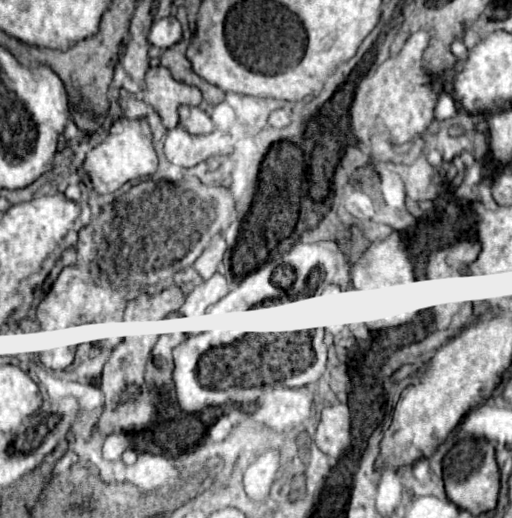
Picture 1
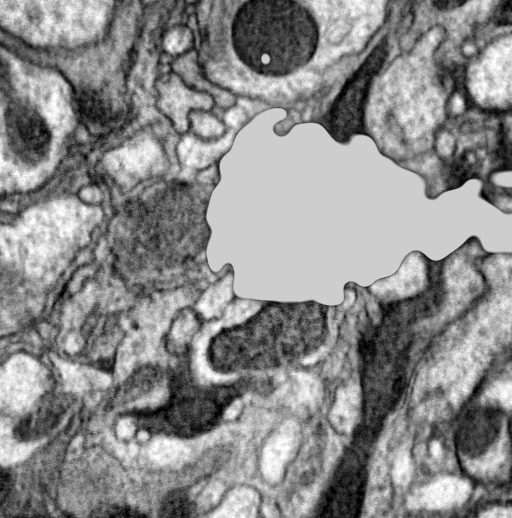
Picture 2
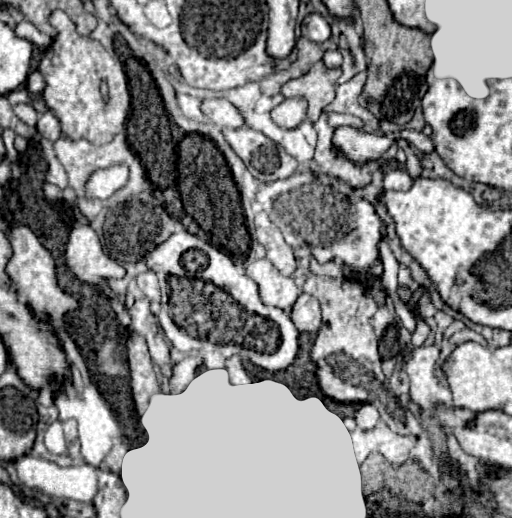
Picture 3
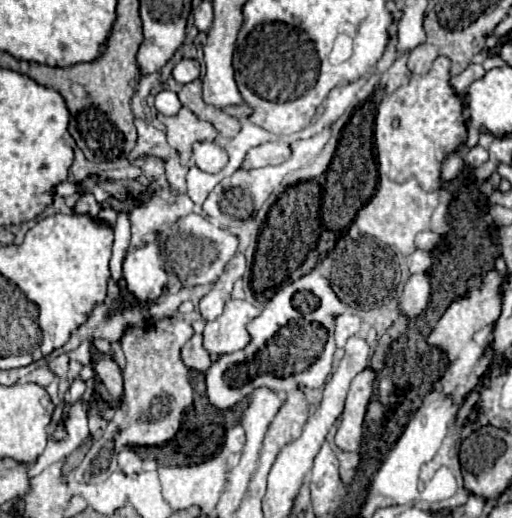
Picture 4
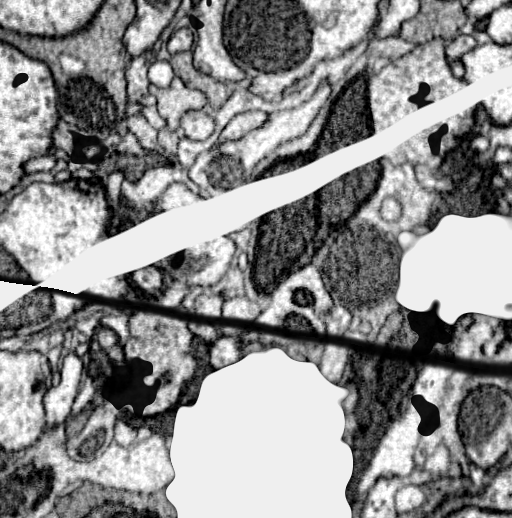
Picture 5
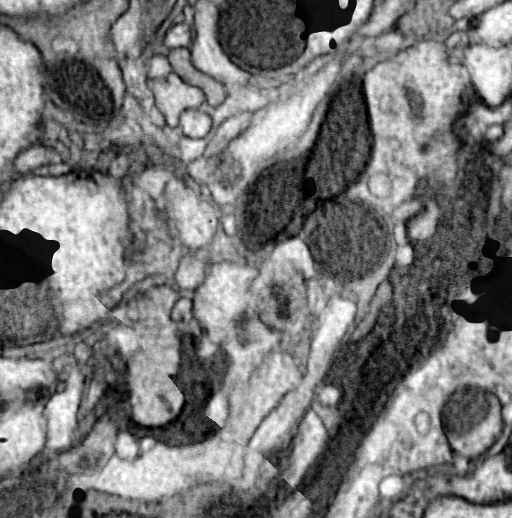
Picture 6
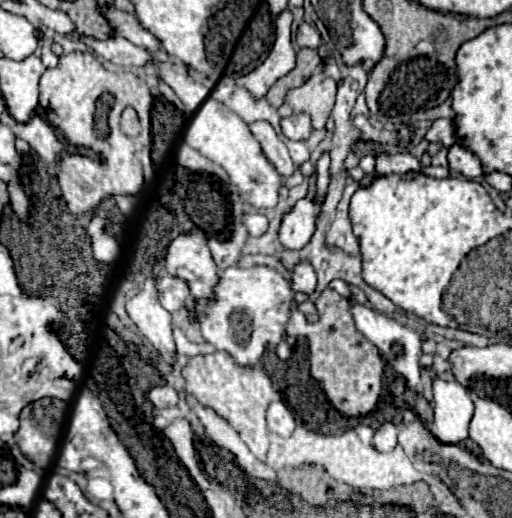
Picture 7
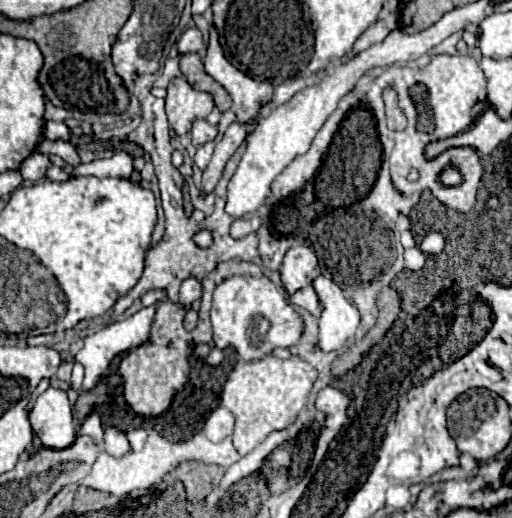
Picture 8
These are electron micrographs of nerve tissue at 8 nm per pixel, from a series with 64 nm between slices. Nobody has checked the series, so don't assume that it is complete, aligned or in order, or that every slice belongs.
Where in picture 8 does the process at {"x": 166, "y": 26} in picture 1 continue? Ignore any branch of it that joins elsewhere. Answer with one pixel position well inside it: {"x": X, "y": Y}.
{"x": 192, "y": 41}

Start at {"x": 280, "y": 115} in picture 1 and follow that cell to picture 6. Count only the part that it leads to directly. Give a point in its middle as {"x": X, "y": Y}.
{"x": 230, "y": 129}

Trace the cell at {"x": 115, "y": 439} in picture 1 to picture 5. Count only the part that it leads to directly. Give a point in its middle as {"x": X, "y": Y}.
{"x": 123, "y": 433}

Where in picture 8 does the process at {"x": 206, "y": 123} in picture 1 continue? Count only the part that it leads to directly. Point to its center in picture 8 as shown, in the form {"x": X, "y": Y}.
{"x": 202, "y": 133}

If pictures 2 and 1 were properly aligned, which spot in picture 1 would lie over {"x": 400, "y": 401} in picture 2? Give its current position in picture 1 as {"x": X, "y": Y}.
{"x": 386, "y": 423}

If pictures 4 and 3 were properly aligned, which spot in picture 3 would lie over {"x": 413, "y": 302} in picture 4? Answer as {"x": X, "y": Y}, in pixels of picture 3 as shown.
{"x": 85, "y": 259}

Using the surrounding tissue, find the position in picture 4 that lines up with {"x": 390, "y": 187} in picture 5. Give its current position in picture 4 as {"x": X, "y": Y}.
{"x": 392, "y": 197}

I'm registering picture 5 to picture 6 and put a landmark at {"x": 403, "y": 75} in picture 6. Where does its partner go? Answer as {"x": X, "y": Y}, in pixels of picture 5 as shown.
{"x": 407, "y": 80}

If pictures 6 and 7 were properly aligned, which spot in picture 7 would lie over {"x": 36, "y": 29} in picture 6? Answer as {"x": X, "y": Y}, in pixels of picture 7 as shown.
{"x": 457, "y": 32}

